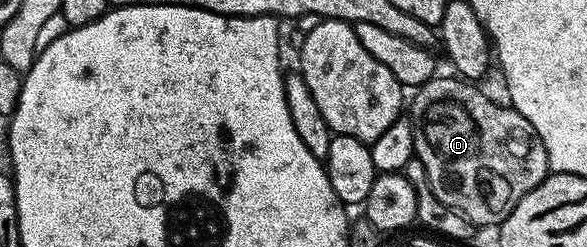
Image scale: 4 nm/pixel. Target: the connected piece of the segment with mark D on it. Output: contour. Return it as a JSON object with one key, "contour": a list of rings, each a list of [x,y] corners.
{"contour":[[[434,75],[431,80],[413,89],[411,100],[409,97],[408,119],[414,127],[414,155],[424,162],[428,182],[432,182],[432,194],[436,194],[444,206],[456,210],[475,226],[501,225],[508,214],[512,214],[516,202],[540,186],[550,172],[544,142],[540,142],[536,130],[532,130],[532,122],[528,122],[528,118],[524,118],[524,114],[517,112],[513,106],[497,104],[478,89],[477,83],[449,75]]]}

